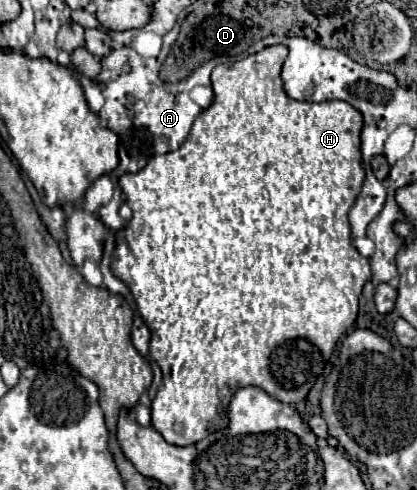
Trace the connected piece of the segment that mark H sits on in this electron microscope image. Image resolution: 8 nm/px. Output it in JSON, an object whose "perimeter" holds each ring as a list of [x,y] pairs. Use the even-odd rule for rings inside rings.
{"perimeter":[[[277,44],[277,46],[263,48],[261,52],[257,52],[257,54],[253,54],[253,56],[247,56],[245,60],[239,60],[239,62],[233,62],[233,64],[219,64],[219,66],[211,72],[211,82],[213,82],[215,100],[213,100],[213,104],[211,104],[209,108],[205,108],[205,110],[197,116],[197,120],[195,120],[195,124],[193,124],[193,128],[191,128],[191,134],[189,134],[189,138],[183,142],[183,146],[181,146],[179,150],[175,150],[175,152],[169,152],[169,154],[163,154],[163,156],[153,156],[153,160],[149,160],[143,170],[135,172],[135,174],[125,174],[125,176],[119,178],[119,186],[121,186],[123,194],[125,194],[125,198],[127,198],[127,204],[129,204],[131,210],[133,210],[133,218],[129,220],[127,228],[117,234],[117,246],[115,246],[113,256],[111,256],[111,272],[113,272],[119,280],[123,280],[123,282],[129,286],[129,290],[133,292],[133,298],[135,298],[135,302],[137,302],[137,310],[139,310],[143,322],[147,324],[147,328],[149,328],[149,332],[151,332],[149,354],[151,354],[151,358],[153,358],[153,360],[161,366],[161,370],[163,370],[163,382],[161,382],[161,386],[159,386],[159,390],[157,390],[157,396],[155,396],[155,400],[153,400],[153,404],[151,404],[151,422],[153,422],[153,428],[155,428],[169,444],[175,444],[175,446],[191,446],[191,444],[203,440],[213,426],[225,428],[227,422],[229,422],[227,416],[225,416],[225,414],[227,414],[227,406],[229,406],[229,400],[233,398],[233,394],[235,394],[237,388],[257,386],[257,388],[263,388],[271,398],[275,398],[275,400],[279,400],[279,402],[285,402],[285,404],[299,404],[299,402],[303,402],[303,400],[307,398],[309,390],[313,388],[317,376],[323,372],[327,360],[331,358],[337,340],[341,338],[341,334],[343,334],[349,326],[353,326],[353,322],[355,322],[355,318],[358,316],[358,302],[359,296],[361,296],[361,290],[363,290],[363,284],[371,278],[369,260],[363,258],[363,256],[357,252],[357,248],[353,246],[351,228],[349,228],[349,220],[347,220],[347,214],[349,214],[349,210],[351,210],[351,206],[353,206],[357,194],[361,192],[361,184],[363,184],[363,178],[365,178],[363,160],[361,160],[361,142],[359,142],[359,134],[361,134],[361,128],[363,128],[363,116],[361,116],[361,112],[355,110],[351,104],[339,102],[339,100],[315,104],[315,102],[297,102],[297,100],[289,98],[289,96],[285,94],[285,90],[283,90],[283,84],[281,84],[281,68],[283,68],[285,58],[287,58],[287,46]],[[175,424],[181,424],[181,426],[183,426],[183,432],[181,432],[181,434],[177,434],[177,432],[173,430]]]}

